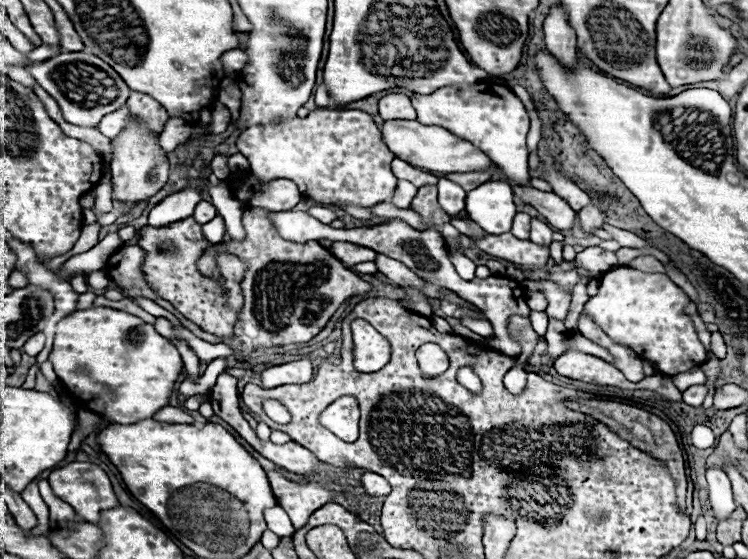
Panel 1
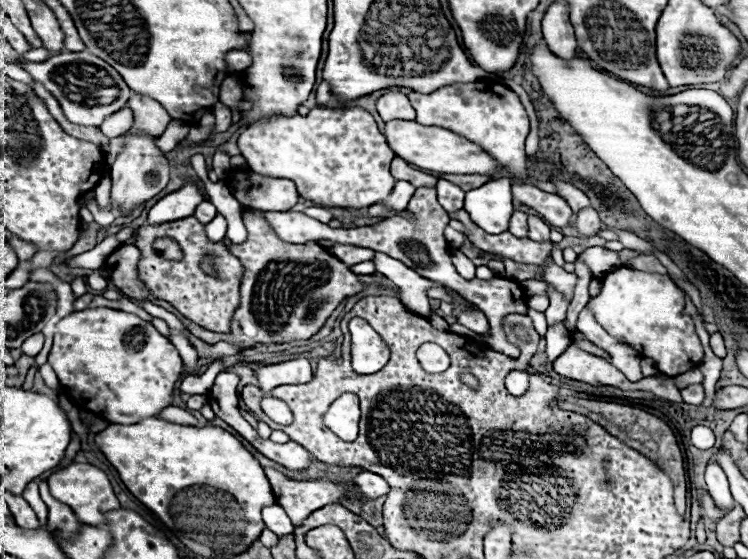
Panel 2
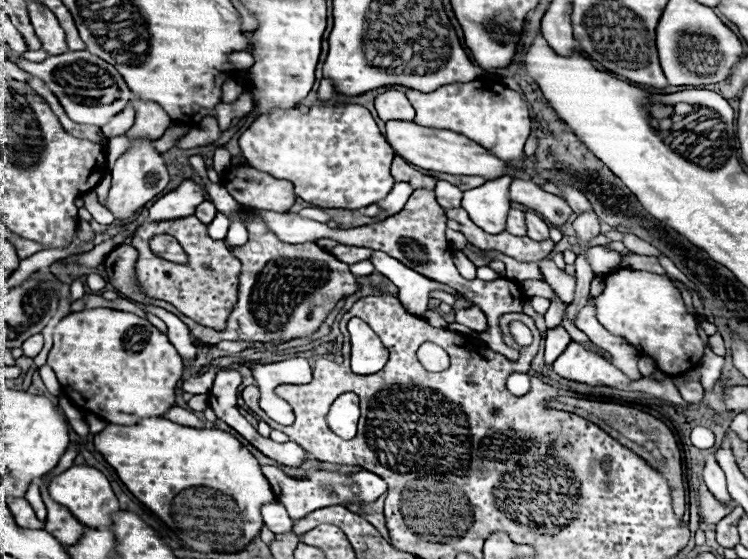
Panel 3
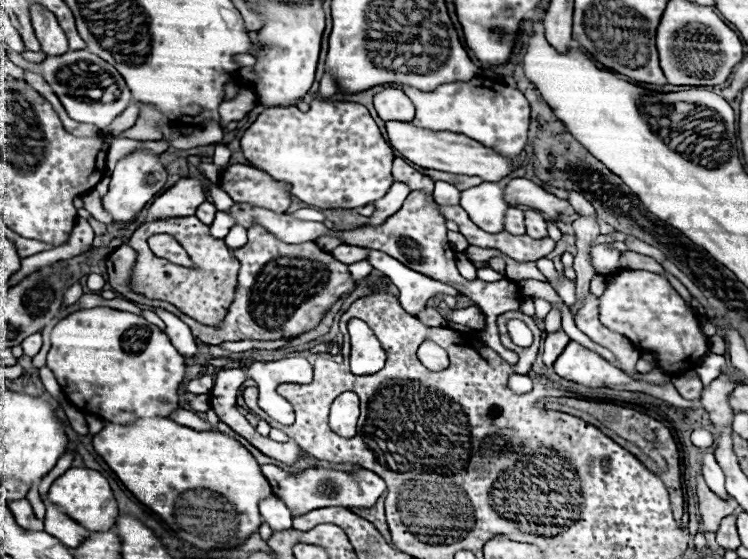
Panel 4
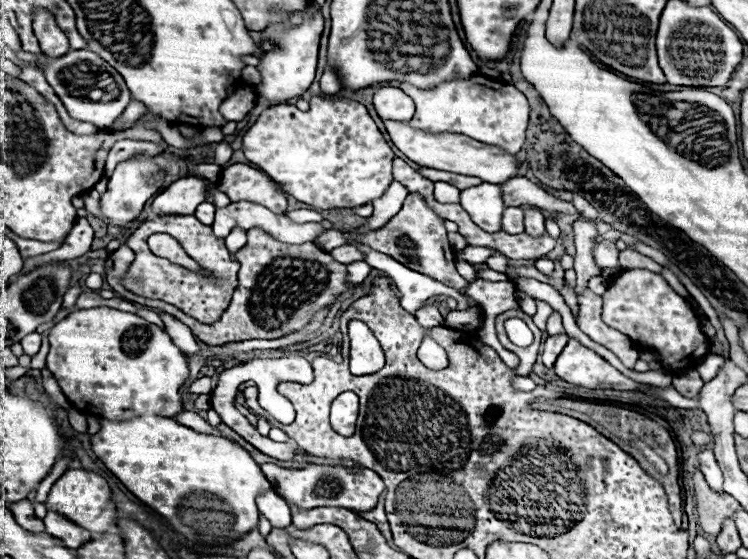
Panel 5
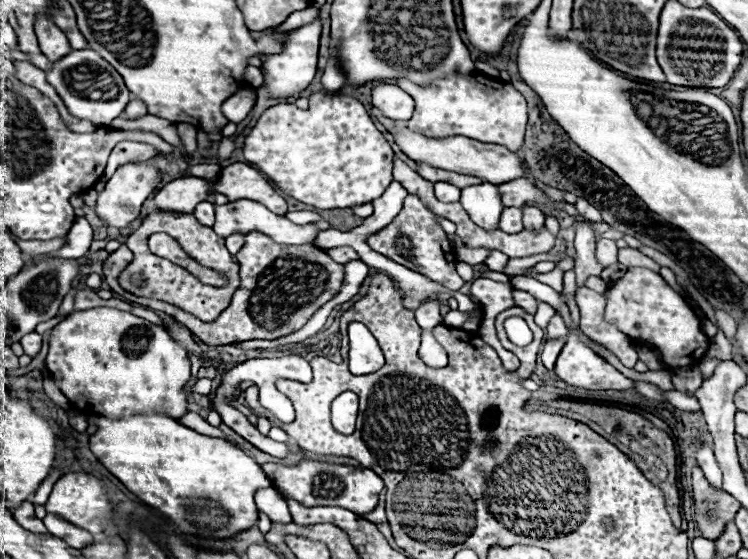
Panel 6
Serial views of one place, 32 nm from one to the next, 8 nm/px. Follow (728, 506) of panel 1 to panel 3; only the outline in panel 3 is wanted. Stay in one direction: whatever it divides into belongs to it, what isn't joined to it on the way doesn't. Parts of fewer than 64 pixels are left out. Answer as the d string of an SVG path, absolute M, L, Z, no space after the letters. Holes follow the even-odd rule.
M708 456L706 458L706 468L704 468L704 482L708 486L708 490L712 492L712 496L720 502L720 504L730 504L732 498L728 494L728 488L726 488L726 476L722 472L722 468L718 466L718 462L714 460L714 456Z

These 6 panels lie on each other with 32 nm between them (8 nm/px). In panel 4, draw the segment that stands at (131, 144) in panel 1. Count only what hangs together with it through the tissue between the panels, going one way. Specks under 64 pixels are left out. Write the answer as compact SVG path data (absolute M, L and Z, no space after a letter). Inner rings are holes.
M138 148L116 162L116 168L112 170L110 190L102 198L102 204L106 212L112 214L114 222L128 222L140 214L140 210L146 206L148 200L152 200L158 192L162 192L162 188L166 186L166 180L168 180L168 174L158 154L152 154L146 148Z

